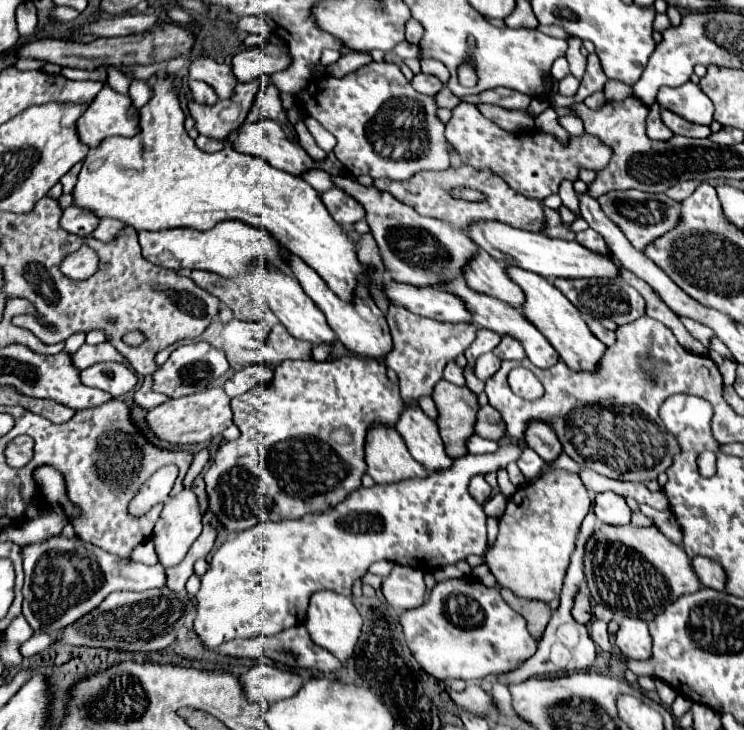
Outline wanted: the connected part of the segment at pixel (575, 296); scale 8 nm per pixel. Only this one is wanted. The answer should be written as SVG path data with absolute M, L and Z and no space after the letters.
M555 278L553 282L577 308L581 314L595 320L611 320L615 324L629 324L645 314L645 300L641 294L629 286L623 278Z

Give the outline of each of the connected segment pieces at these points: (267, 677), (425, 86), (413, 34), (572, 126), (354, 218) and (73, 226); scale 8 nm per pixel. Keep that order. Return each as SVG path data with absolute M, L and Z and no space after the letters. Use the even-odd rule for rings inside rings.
M259 664L249 672L241 674L239 682L249 702L271 704L297 694L297 690L303 684L303 678L289 670L279 670L279 668Z
M423 72L415 74L413 80L411 80L411 86L421 92L421 94L429 94L429 96L435 96L439 90L441 90L441 80L435 78L435 76L427 76Z
M410 18L405 25L405 38L409 43L418 45L423 36L424 28L417 20Z
M569 114L569 116L563 116L559 118L561 126L571 134L571 136L579 136L583 132L583 122L575 116L575 114Z
M333 187L326 191L322 194L321 200L333 219L343 226L355 224L365 217L365 210L361 204L341 188Z
M77 206L67 208L61 218L61 226L77 236L89 236L99 226L99 222L101 218L93 218L93 214L87 210L77 210Z

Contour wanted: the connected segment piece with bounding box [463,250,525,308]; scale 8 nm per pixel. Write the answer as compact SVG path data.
M479 250L475 254L475 258L465 266L463 274L465 274L467 286L479 294L499 298L501 302L505 302L513 308L521 308L521 304L525 302L525 294L507 276L505 266L501 266L501 262L489 258L489 254L485 254L485 250Z

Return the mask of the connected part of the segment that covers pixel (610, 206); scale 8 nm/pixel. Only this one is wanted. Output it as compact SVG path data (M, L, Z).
M621 190L621 192L609 192L601 198L597 198L597 202L601 204L601 210L605 210L605 214L609 218L613 218L613 222L617 222L617 226L621 226L623 234L629 238L629 242L637 250L645 250L645 246L649 246L649 242L655 242L657 238L661 238L661 234L667 234L669 230L673 230L673 226L677 226L677 222L681 218L681 202L669 198L667 194Z

